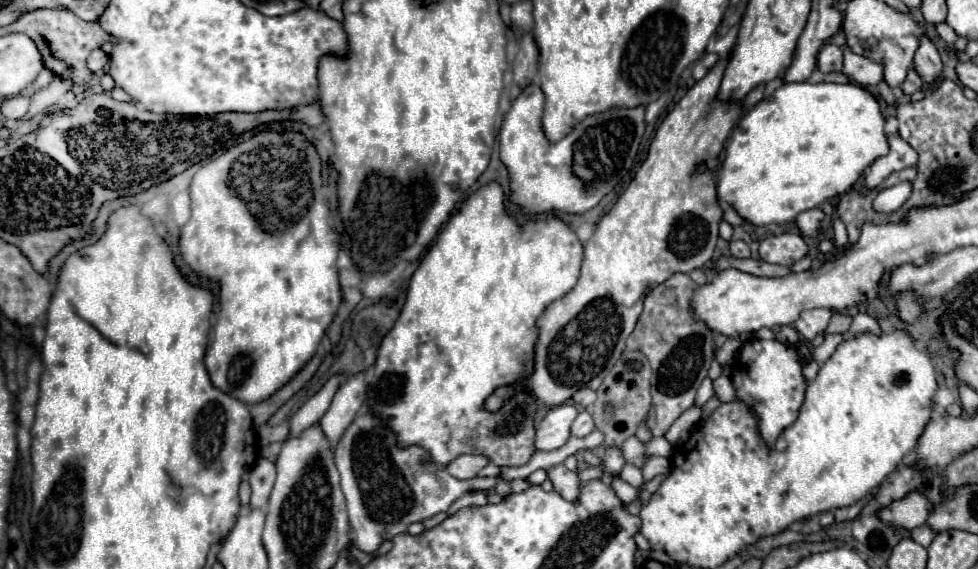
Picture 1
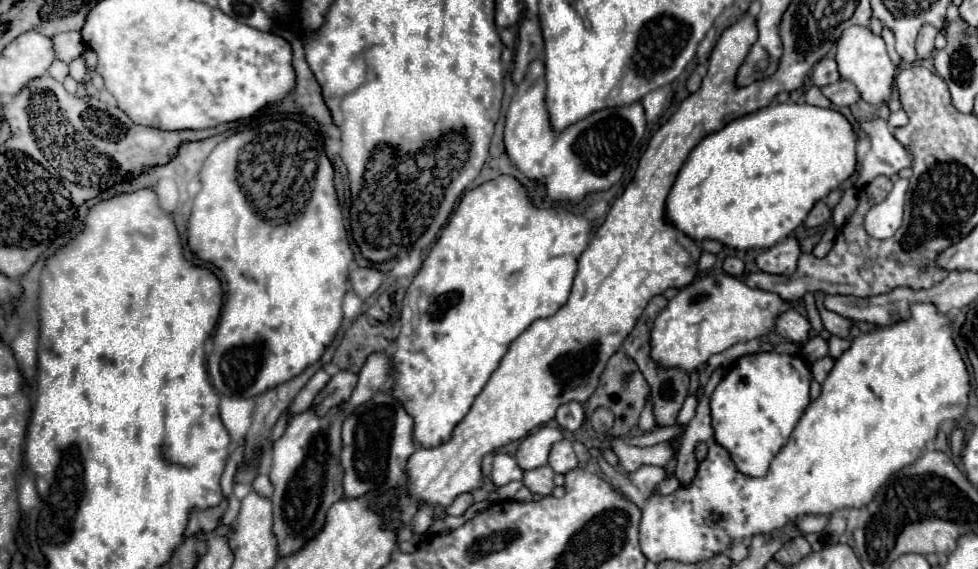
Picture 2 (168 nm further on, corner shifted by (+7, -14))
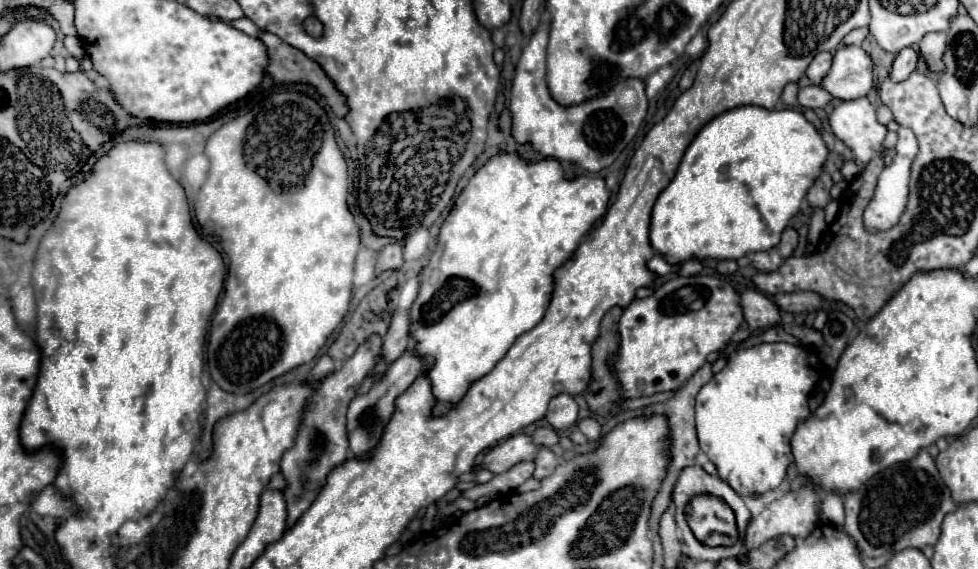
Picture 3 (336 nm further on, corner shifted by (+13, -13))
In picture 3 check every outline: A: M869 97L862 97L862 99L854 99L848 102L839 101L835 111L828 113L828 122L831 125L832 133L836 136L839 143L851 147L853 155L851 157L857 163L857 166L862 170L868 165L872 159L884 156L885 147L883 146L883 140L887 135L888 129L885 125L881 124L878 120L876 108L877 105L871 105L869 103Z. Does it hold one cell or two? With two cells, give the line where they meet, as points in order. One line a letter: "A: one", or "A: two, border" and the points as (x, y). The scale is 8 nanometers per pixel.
A: one

